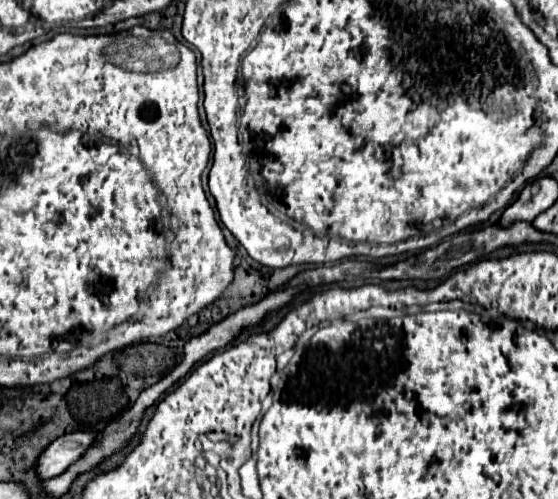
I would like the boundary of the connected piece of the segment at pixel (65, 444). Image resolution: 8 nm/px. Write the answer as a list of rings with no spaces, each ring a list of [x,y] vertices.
[[[71,432],[63,434],[57,440],[53,440],[33,462],[33,472],[39,480],[47,480],[53,476],[59,476],[77,460],[79,456],[85,454],[85,450],[93,444],[95,432]]]

